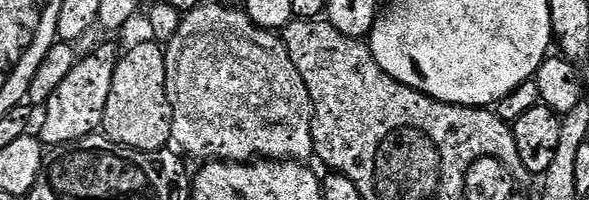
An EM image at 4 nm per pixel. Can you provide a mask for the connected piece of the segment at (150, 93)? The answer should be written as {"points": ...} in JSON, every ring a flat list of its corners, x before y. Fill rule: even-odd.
{"points":[[138,42,119,57,100,130,117,146,140,150,143,154,161,150,171,141,172,108,166,91,166,51,159,43]]}

